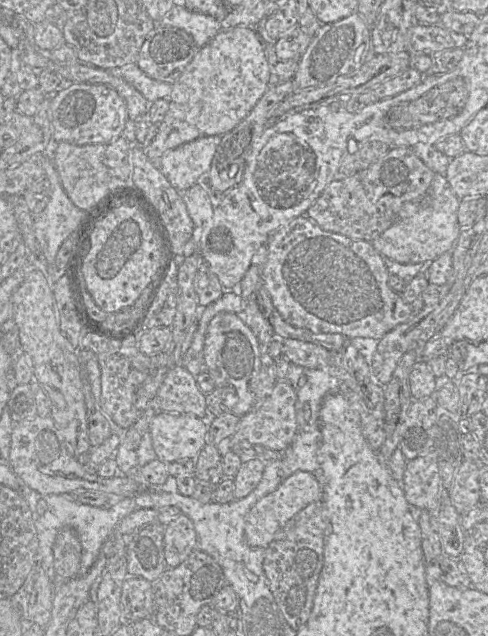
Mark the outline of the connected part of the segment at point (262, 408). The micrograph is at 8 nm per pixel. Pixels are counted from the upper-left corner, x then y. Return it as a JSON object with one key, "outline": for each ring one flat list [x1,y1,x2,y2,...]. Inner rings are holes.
{"outline":[[278,380,271,394,265,399,256,400,250,411,240,417,234,434,230,438,223,439,217,447,222,455,240,442,258,444,283,452,291,444,297,430,295,404,296,393,292,385,288,380]]}

